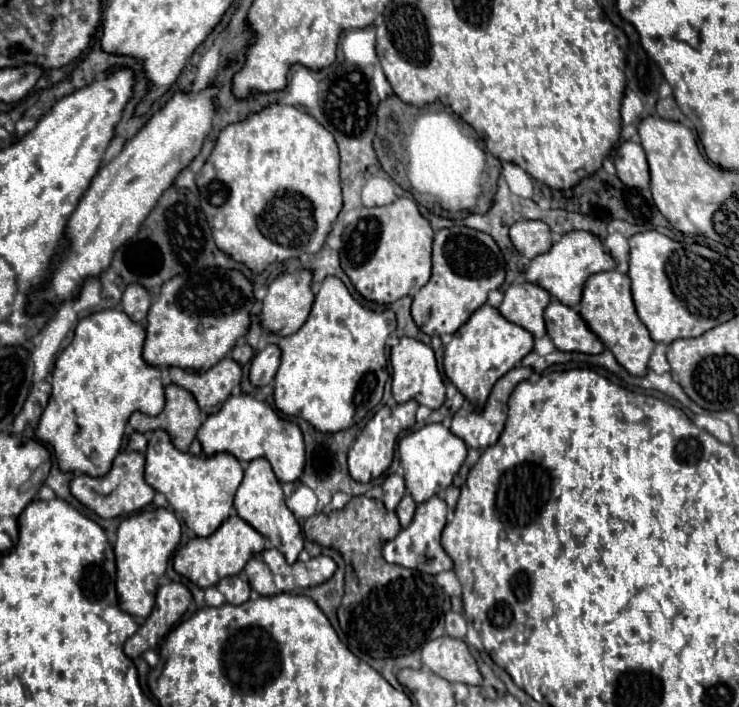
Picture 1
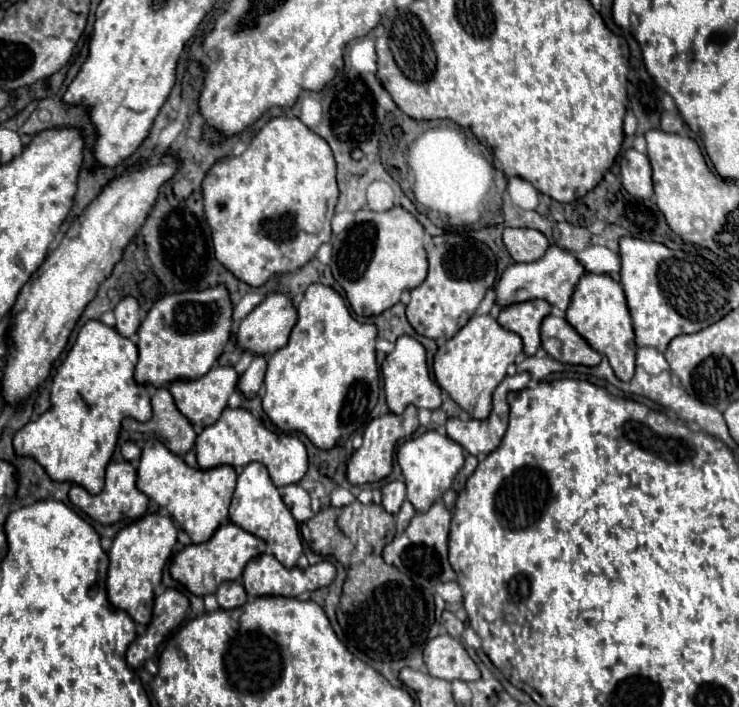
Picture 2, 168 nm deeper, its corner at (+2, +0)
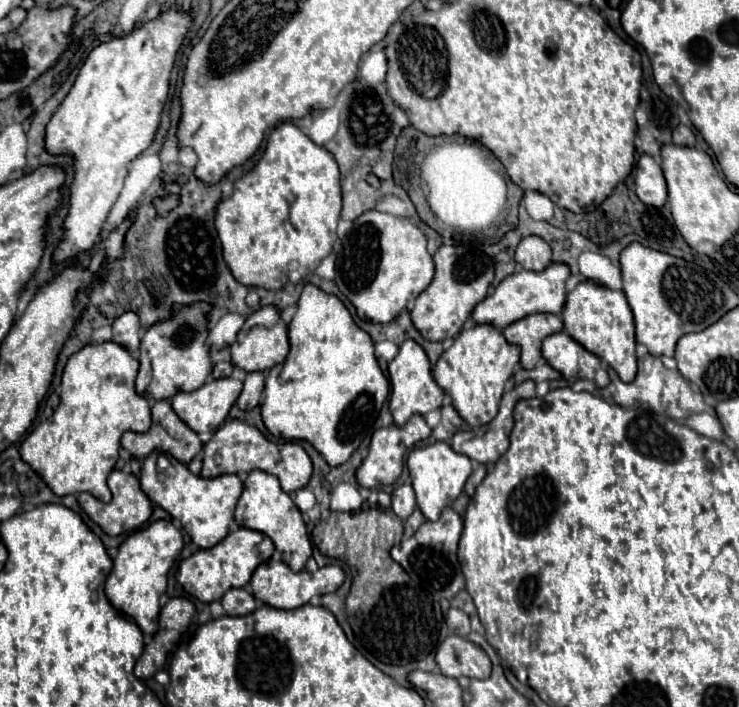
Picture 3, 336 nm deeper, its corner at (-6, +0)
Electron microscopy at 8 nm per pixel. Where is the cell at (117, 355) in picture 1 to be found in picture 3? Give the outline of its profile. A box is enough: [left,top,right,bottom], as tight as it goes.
[22,342,150,502]

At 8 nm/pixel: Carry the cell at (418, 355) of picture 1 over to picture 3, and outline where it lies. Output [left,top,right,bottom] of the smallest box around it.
[388,340,444,426]

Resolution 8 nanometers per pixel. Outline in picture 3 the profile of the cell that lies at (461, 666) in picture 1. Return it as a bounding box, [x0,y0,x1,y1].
[436,636,492,678]

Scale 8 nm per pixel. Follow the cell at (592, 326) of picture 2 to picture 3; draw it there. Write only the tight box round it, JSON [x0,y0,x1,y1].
[562,282,636,382]

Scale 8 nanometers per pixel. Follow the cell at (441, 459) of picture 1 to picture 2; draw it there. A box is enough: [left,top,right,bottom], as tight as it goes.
[396,430,464,512]

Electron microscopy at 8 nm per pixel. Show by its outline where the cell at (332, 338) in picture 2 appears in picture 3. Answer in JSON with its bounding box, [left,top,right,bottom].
[262,284,390,466]

